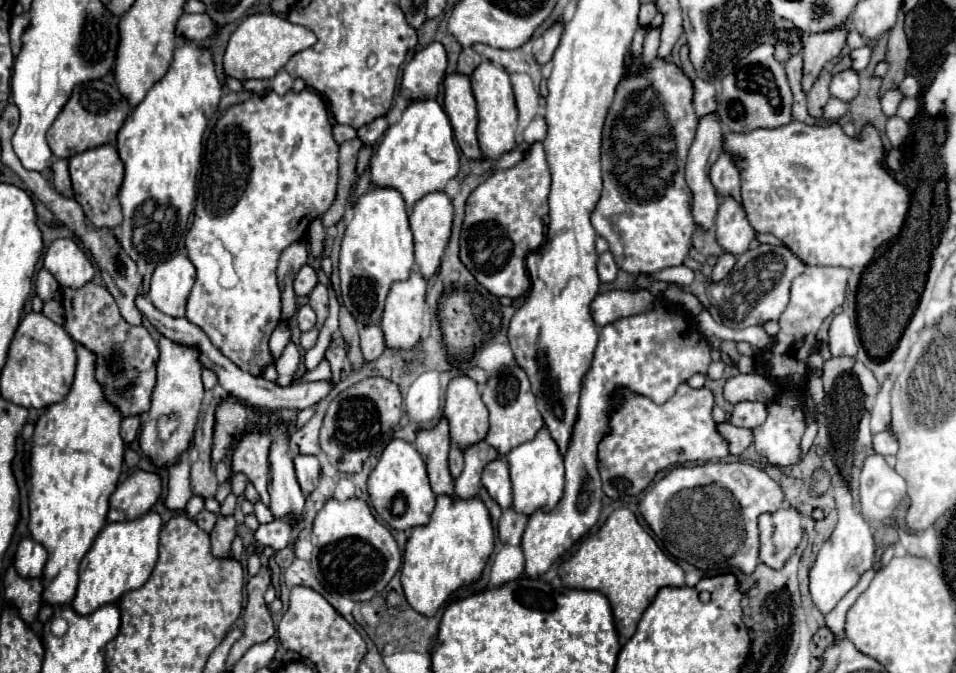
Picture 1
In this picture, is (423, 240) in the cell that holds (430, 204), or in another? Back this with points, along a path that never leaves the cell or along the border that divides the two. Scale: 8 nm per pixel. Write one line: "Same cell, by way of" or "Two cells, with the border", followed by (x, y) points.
Same cell, by way of (430, 222)

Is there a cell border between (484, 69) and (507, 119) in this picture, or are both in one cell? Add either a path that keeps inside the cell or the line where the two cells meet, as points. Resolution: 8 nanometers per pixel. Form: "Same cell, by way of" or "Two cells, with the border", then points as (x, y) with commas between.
Same cell, by way of (500, 113)

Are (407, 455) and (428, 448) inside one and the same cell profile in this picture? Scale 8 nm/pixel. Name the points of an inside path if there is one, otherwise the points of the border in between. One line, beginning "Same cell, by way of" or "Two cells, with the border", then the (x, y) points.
Two cells, with the border (413, 443), (416, 451), (420, 453), (426, 464), (432, 491), (437, 496)

